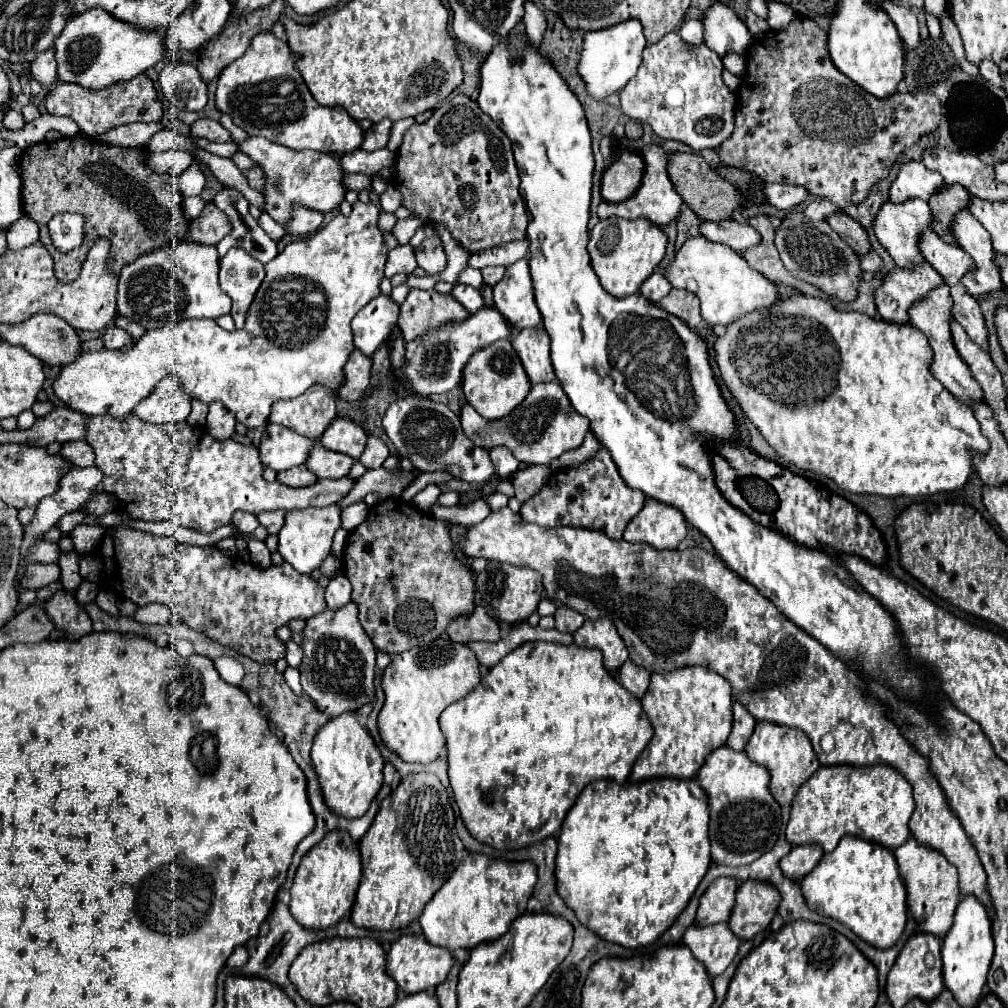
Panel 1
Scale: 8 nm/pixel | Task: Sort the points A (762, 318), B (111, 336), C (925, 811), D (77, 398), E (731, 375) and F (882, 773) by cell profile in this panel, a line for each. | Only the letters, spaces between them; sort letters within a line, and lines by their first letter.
A E
B
C
D
F

